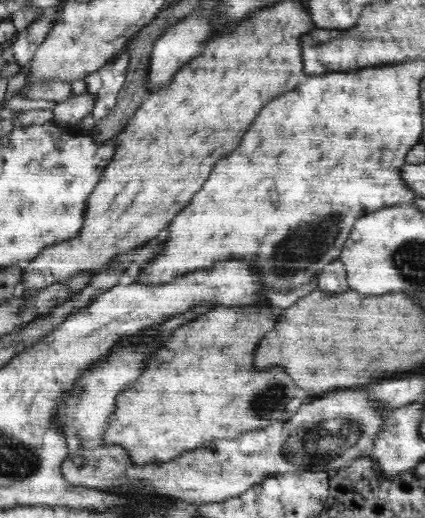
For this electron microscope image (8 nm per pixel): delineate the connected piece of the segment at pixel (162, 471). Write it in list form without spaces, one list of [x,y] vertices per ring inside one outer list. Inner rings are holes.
[[[347,389],[329,393],[313,405],[300,405],[291,420],[277,421],[269,429],[245,433],[237,441],[213,441],[197,453],[185,453],[168,461],[169,465],[129,465],[123,449],[89,447],[88,464],[75,465],[70,456],[63,461],[63,477],[81,490],[105,491],[117,485],[138,487],[135,495],[160,493],[170,501],[219,502],[245,493],[263,478],[287,470],[324,470],[334,472],[351,462],[380,439],[389,411],[371,390]]]

